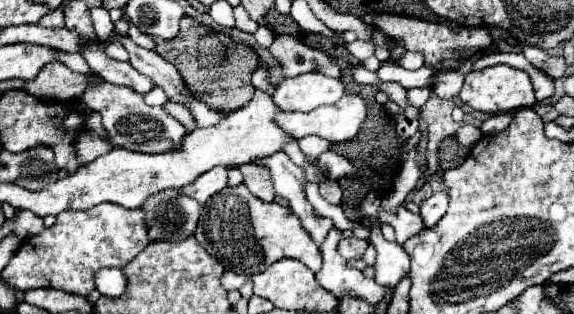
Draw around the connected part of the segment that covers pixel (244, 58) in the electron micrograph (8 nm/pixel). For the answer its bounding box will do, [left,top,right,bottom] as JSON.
[155,17,259,111]

